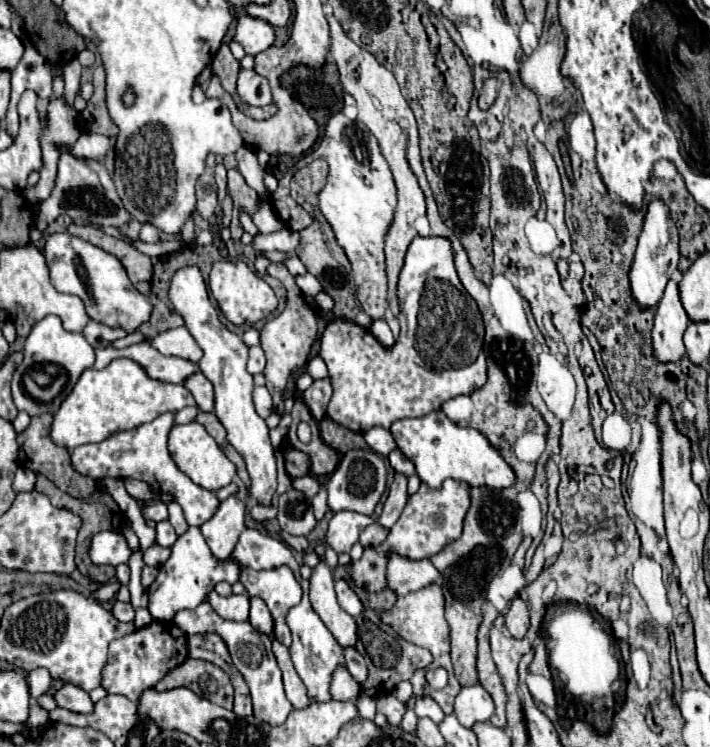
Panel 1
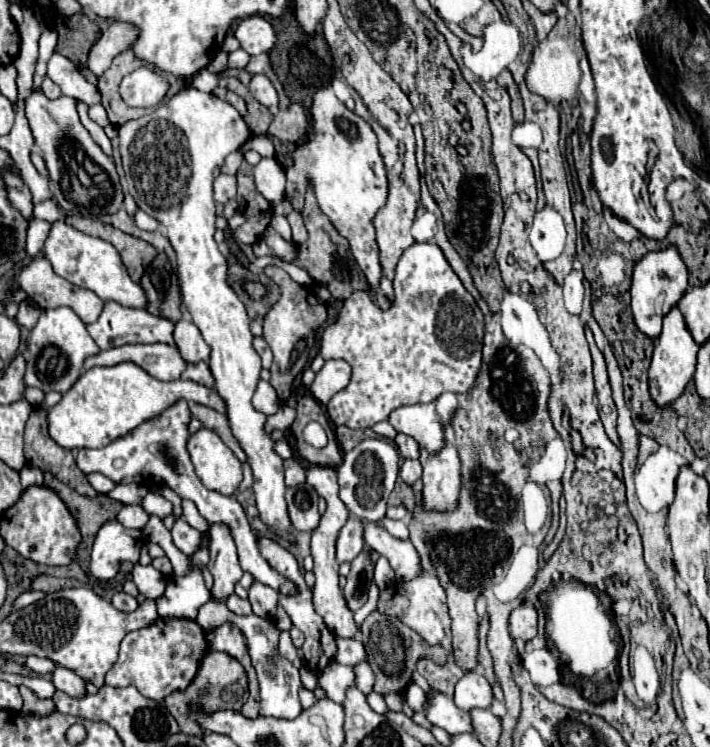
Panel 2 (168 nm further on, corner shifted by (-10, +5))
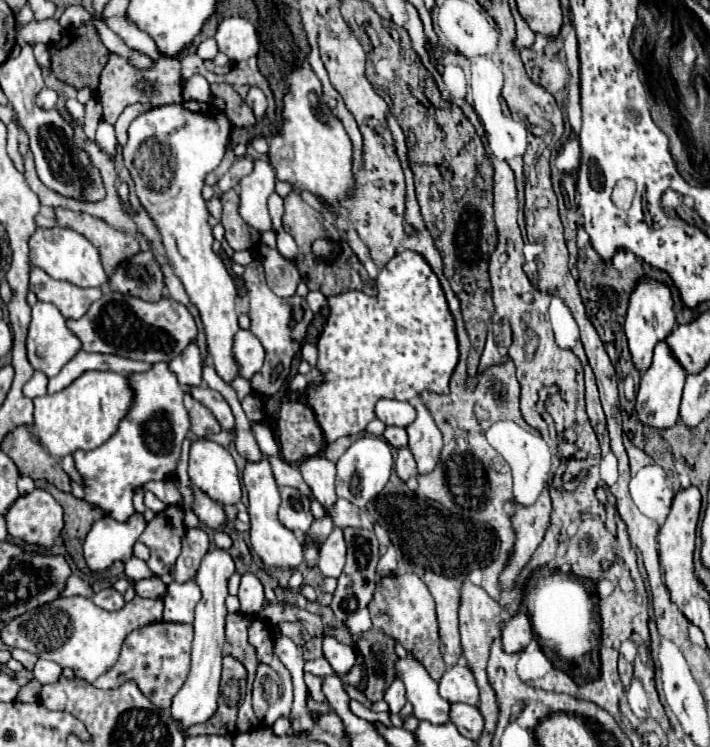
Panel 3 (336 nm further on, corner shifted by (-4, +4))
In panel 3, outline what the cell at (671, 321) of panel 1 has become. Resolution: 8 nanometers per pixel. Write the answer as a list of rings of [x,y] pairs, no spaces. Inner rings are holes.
[[[658,343],[654,349],[654,361],[652,361],[650,369],[642,375],[642,383],[636,393],[636,413],[638,413],[638,419],[642,425],[654,427],[654,429],[668,429],[668,427],[676,425],[684,379],[686,379],[684,369],[680,367],[680,363],[676,363],[676,359],[672,359],[668,345]]]

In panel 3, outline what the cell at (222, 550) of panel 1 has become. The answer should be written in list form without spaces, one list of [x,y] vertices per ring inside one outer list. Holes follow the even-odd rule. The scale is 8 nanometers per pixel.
[[[208,551],[204,555],[200,569],[196,573],[196,583],[202,591],[202,599],[196,605],[194,619],[194,643],[192,643],[192,667],[186,683],[172,699],[172,719],[178,723],[180,731],[196,723],[206,723],[216,713],[218,703],[218,685],[220,685],[220,669],[222,669],[222,645],[224,645],[224,619],[226,619],[226,597],[228,597],[228,577],[234,573],[234,561],[228,551]]]

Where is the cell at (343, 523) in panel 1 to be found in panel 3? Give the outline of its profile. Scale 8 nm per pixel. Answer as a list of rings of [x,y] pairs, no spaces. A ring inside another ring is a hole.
[[[334,527],[332,533],[328,535],[328,539],[324,541],[322,549],[320,549],[318,569],[320,569],[322,577],[334,577],[336,579],[342,573],[344,555],[346,555],[346,547],[344,547],[342,531],[340,531],[340,527]]]

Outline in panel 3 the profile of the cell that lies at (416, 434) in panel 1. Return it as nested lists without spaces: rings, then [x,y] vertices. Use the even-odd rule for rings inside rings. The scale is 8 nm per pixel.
[[[378,399],[374,405],[374,413],[384,425],[400,425],[400,427],[406,427],[416,417],[416,411],[410,403],[394,399]]]

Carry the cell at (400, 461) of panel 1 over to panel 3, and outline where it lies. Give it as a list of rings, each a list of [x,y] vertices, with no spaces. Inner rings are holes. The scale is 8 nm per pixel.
[[[392,425],[392,427],[386,427],[384,437],[386,437],[386,441],[388,441],[392,447],[396,447],[396,449],[408,445],[408,435],[406,435],[406,429],[404,429],[404,427],[394,427],[394,425]]]

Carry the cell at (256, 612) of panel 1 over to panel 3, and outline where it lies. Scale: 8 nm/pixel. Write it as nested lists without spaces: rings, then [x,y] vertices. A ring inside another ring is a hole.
[[[244,573],[242,581],[240,581],[240,611],[242,615],[258,615],[264,607],[264,589],[262,583],[256,575],[252,573]]]

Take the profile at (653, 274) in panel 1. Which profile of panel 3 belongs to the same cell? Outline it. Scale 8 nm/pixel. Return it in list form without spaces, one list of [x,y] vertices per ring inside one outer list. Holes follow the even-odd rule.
[[[640,279],[638,287],[634,289],[632,297],[630,297],[630,305],[628,305],[628,315],[626,315],[626,335],[628,335],[628,349],[634,361],[634,367],[644,373],[650,363],[652,363],[652,351],[654,347],[664,341],[676,327],[676,319],[674,319],[674,303],[672,303],[672,295],[668,285],[662,285],[654,279]]]

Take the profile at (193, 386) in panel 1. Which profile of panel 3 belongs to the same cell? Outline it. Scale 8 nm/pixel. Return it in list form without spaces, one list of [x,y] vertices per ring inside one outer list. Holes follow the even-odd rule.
[[[190,343],[178,357],[170,363],[170,369],[178,375],[178,383],[182,387],[196,387],[202,381],[202,359],[196,343]]]

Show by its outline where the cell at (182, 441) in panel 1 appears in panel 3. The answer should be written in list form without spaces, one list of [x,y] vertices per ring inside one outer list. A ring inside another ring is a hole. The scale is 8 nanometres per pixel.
[[[192,441],[188,473],[194,487],[220,505],[236,505],[242,497],[242,485],[232,455],[214,441]]]

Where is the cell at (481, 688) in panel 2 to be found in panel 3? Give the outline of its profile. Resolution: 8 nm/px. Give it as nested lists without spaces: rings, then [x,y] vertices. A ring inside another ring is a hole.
[[[458,661],[456,665],[452,665],[444,671],[442,679],[438,681],[438,687],[440,687],[440,695],[450,703],[460,701],[460,703],[476,705],[478,687],[476,687],[472,671],[468,669],[468,665],[464,661]]]

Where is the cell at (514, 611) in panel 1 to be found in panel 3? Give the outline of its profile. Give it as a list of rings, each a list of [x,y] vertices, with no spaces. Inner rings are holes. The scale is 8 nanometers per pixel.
[[[516,613],[502,629],[504,653],[520,653],[534,639],[534,631],[526,613]]]

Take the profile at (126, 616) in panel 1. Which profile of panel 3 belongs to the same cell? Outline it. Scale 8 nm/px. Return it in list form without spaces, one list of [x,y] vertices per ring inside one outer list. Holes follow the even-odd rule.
[[[108,587],[108,589],[98,591],[98,593],[92,597],[92,601],[94,601],[98,607],[106,609],[106,611],[118,611],[118,609],[124,607],[124,597],[122,597],[114,587]]]

